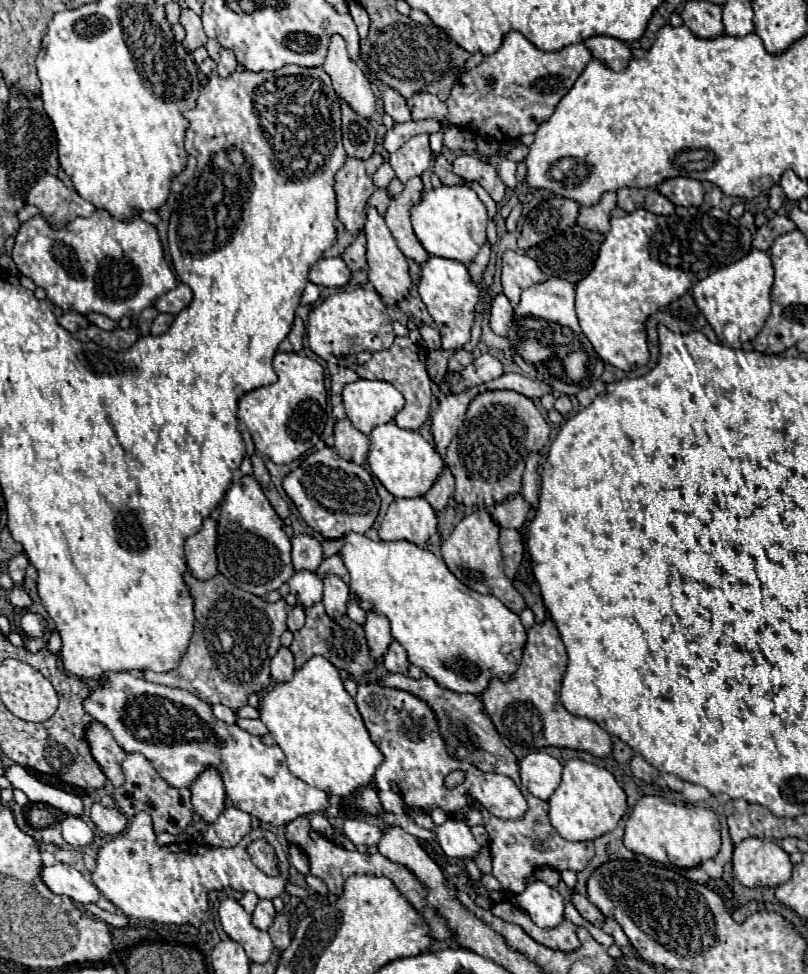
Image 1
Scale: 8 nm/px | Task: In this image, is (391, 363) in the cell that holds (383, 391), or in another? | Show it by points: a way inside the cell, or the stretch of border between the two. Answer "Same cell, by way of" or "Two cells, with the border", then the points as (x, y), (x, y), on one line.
Two cells, with the border (361, 378), (388, 381), (388, 383), (394, 385), (402, 393), (405, 405), (394, 420)

